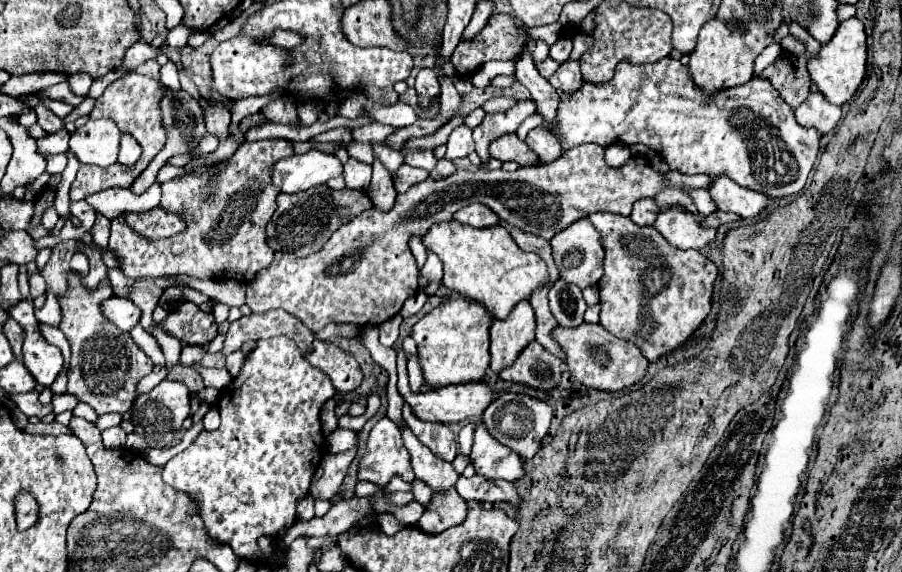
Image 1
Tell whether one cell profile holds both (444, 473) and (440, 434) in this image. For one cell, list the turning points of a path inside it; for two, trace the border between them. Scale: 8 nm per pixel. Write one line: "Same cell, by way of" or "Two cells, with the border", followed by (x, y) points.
Two cells, with the border (407, 425), (416, 434), (417, 440), (420, 440), (421, 444), (425, 445), (425, 448), (430, 449), (441, 460), (452, 462)

